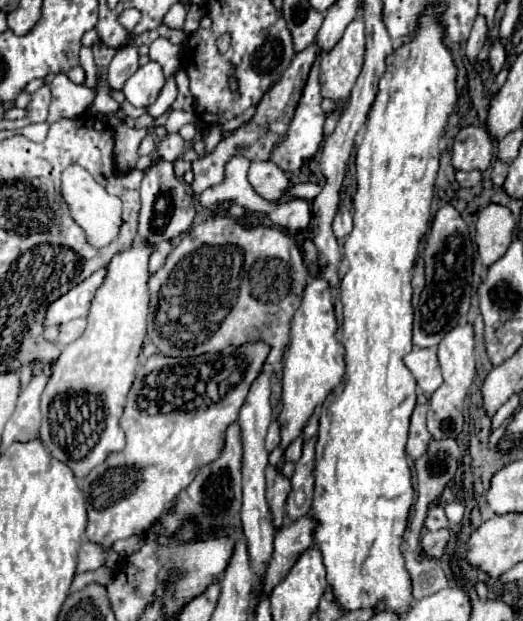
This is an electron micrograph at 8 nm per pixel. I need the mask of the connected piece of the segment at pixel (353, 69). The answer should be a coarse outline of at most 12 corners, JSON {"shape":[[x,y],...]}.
{"shape":[[354,19],[322,59],[320,93],[348,101],[364,63]]}

